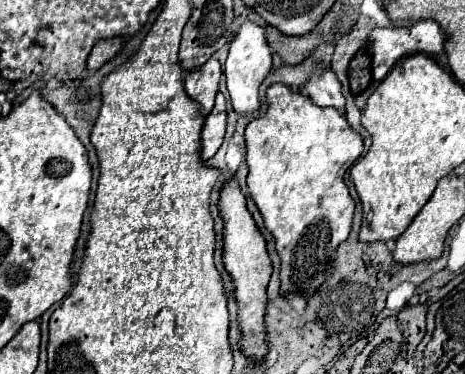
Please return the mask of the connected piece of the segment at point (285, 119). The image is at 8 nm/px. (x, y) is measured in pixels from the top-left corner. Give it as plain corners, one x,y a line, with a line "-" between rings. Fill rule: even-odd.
272,84
266,92
268,110
254,118
246,126
246,150
248,150
248,190
256,202
266,230
276,240
276,252
280,254
280,296
286,298
298,292
306,300
316,296
320,282
328,280
334,272
332,260
340,242
344,242
352,228
354,200
344,184
344,172
354,164
362,150
362,138
346,122
344,114
334,108
320,108
310,102
302,92
292,92
284,84

